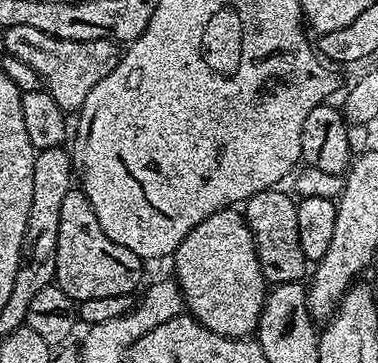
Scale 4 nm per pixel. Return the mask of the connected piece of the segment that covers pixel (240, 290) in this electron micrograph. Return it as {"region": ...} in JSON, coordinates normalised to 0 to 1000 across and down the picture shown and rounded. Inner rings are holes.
{"region":[[[587,573],[571,590],[553,592],[540,612],[529,612],[526,623],[487,656],[487,667],[476,667],[458,700],[455,725],[455,760],[468,771],[471,796],[481,804],[489,857],[516,882],[526,882],[571,920],[627,937],[659,928],[680,906],[683,868],[704,840],[709,785],[677,711],[672,650],[651,617],[648,592],[632,576]]]}

